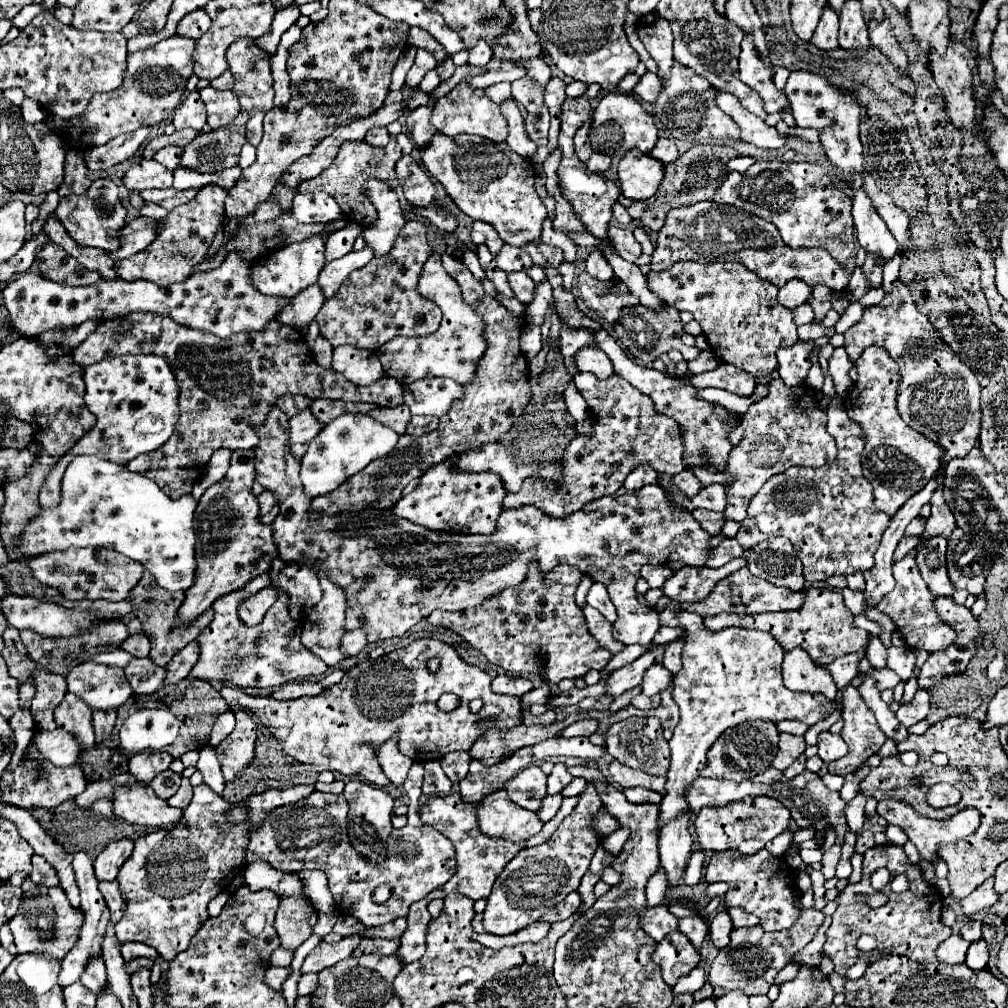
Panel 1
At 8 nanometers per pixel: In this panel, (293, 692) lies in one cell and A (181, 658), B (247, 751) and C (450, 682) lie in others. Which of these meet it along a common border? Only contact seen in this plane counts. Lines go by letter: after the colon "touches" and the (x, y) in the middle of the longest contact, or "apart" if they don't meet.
A: apart
B: apart
C: touches (298, 697)

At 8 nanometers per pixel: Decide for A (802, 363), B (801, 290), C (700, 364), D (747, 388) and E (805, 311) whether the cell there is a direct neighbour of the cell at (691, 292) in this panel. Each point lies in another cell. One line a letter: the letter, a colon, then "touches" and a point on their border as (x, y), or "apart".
A: touches (778, 349)
B: touches (780, 302)
C: touches (715, 356)
D: touches (741, 369)
E: touches (793, 318)

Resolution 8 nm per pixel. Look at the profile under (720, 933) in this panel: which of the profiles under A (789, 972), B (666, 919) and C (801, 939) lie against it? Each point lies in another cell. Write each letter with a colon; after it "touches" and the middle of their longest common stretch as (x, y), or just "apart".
A: apart
B: apart
C: touches (728, 941)

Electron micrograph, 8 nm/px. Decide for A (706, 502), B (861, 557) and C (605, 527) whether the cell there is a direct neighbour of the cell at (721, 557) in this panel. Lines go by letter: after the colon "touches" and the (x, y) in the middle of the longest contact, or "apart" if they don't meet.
A: apart
B: touches (740, 545)
C: touches (709, 556)

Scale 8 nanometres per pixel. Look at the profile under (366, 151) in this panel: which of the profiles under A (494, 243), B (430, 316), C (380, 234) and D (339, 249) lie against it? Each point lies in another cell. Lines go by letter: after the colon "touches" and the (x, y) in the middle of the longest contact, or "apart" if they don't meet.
A: apart
B: touches (416, 219)
C: touches (372, 201)
D: touches (357, 224)

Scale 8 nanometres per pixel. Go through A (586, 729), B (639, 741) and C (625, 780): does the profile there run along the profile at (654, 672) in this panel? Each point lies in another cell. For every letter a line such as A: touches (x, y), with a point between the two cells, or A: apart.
A: apart
B: apart
C: apart

